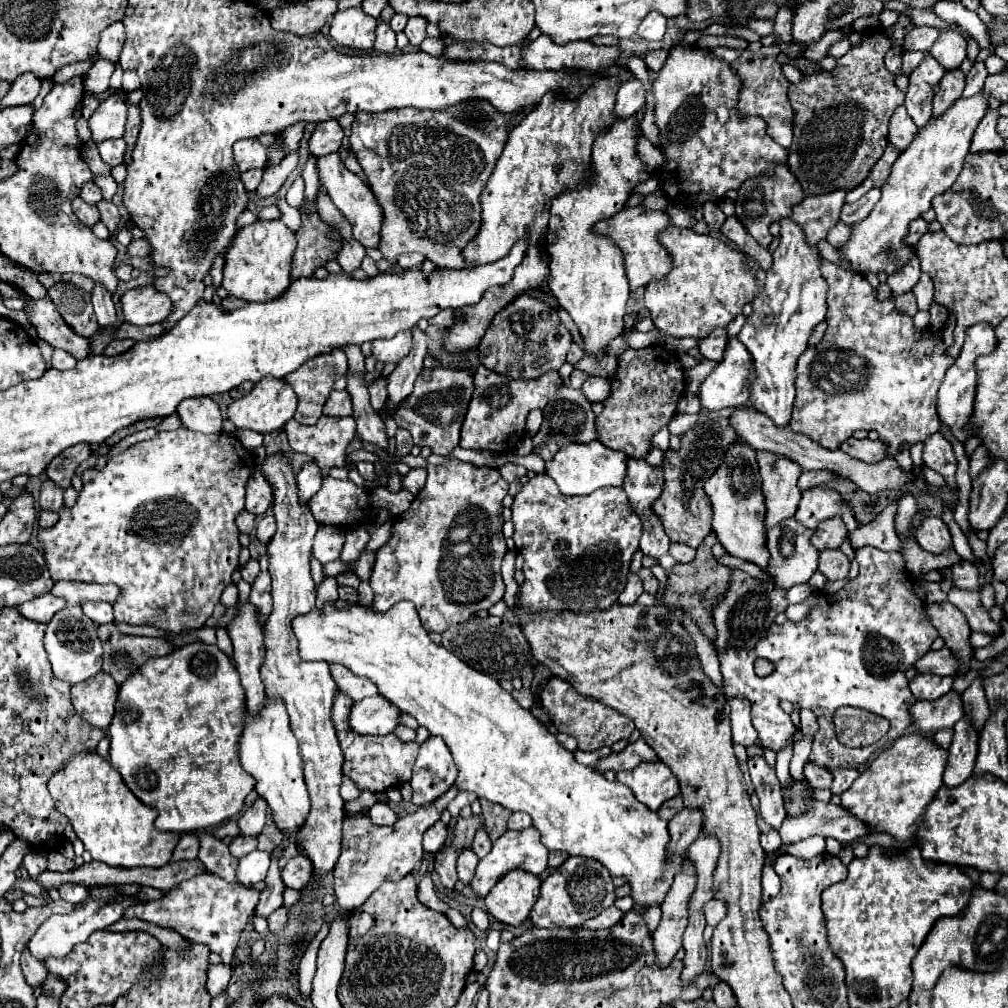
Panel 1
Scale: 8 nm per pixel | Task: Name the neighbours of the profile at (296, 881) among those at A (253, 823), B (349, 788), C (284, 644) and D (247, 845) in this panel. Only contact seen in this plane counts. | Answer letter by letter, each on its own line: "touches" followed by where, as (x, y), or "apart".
A: apart
B: apart
C: touches (310, 861)
D: apart

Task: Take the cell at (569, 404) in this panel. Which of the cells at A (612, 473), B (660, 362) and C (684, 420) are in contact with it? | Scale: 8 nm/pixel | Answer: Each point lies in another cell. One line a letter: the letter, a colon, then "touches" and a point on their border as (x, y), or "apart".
A: touches (571, 443)
B: touches (595, 427)
C: apart

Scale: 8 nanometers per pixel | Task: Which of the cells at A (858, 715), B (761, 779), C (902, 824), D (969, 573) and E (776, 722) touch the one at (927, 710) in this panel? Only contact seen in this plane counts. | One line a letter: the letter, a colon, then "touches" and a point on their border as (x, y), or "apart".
A: apart
B: apart
C: touches (922, 732)
D: apart
E: touches (912, 714)

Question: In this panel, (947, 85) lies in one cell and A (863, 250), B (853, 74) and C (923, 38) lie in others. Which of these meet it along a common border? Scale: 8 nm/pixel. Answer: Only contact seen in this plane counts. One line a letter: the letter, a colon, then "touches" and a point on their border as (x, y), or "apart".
A: touches (947, 107)
B: apart
C: apart

